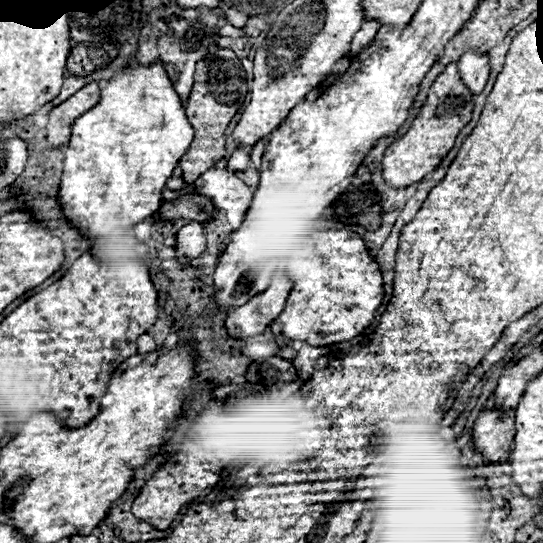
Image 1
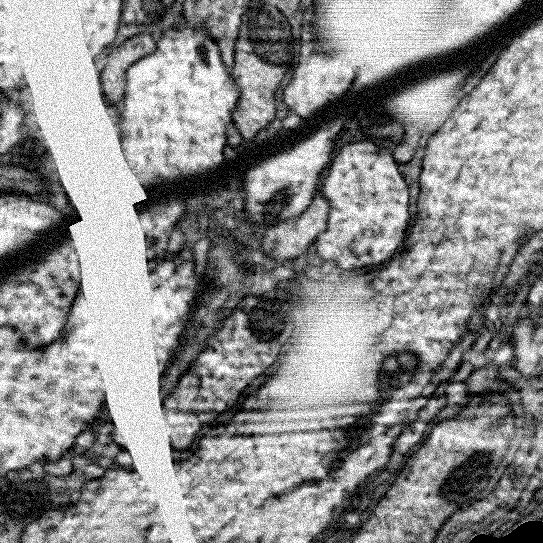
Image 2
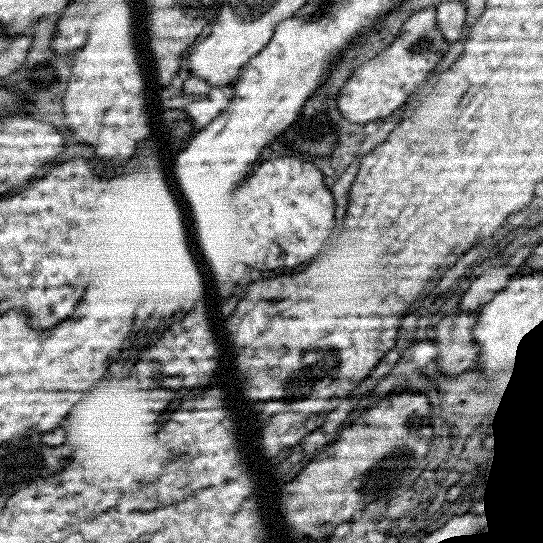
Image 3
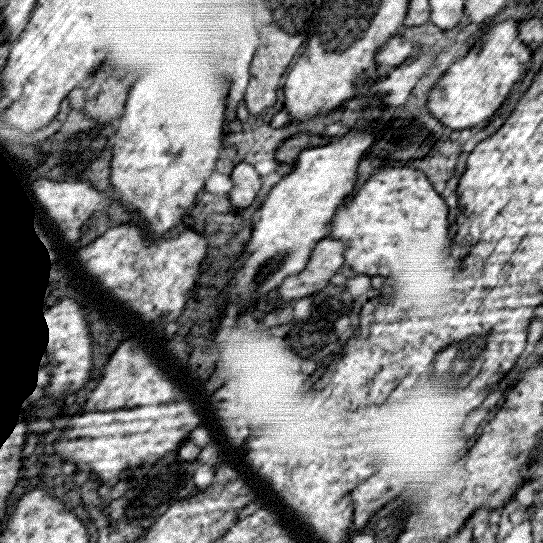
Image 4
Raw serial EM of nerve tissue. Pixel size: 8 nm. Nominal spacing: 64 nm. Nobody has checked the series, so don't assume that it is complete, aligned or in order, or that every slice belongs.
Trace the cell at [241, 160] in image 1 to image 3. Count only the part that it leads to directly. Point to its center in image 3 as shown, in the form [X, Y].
[194, 86]

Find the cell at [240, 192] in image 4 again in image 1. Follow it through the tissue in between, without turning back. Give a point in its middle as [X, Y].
[190, 240]

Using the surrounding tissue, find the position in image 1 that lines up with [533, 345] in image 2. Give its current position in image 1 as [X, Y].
[501, 419]

